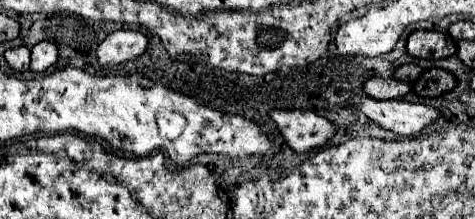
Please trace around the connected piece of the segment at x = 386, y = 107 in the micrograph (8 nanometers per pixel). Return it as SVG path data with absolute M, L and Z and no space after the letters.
M367 95L355 101L355 107L363 111L371 121L397 135L417 135L425 125L437 119L439 111L421 103L407 103L401 99L375 101Z

